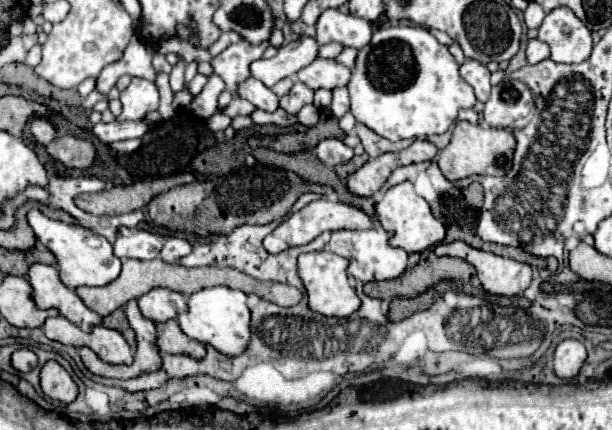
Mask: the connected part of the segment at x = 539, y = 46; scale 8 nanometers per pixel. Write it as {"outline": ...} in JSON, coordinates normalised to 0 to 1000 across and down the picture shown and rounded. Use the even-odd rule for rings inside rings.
{"outline":[[[864,93],[861,102],[861,144],[864,149],[877,149],[884,140],[894,140],[897,135],[897,112],[894,102],[887,102],[884,93]]]}

